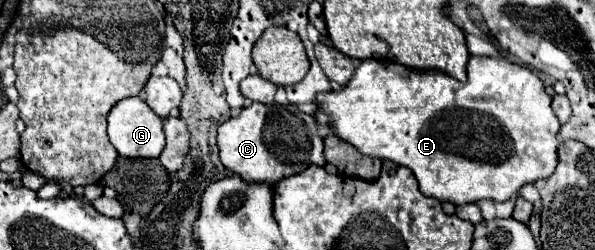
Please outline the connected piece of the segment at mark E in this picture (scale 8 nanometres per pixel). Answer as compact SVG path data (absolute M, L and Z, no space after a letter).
M470 56L468 62L468 80L462 84L450 76L444 76L442 72L416 72L416 70L408 70L400 64L384 64L382 60L362 60L352 76L352 80L348 82L348 86L344 86L340 92L328 92L328 94L320 94L318 96L318 114L316 120L318 124L330 124L336 132L338 138L346 140L348 144L352 144L358 152L366 154L366 156L378 156L382 160L392 160L400 166L406 166L414 172L418 184L420 184L420 192L424 196L432 196L440 202L452 202L456 206L460 204L468 204L468 202L478 202L478 200L494 200L494 202L504 202L512 196L518 194L518 190L528 184L528 182L536 182L540 178L548 178L554 168L556 168L556 150L558 150L558 120L550 108L552 96L544 90L542 80L528 68L518 66L514 62L508 62L506 58L478 58L478 56Z

